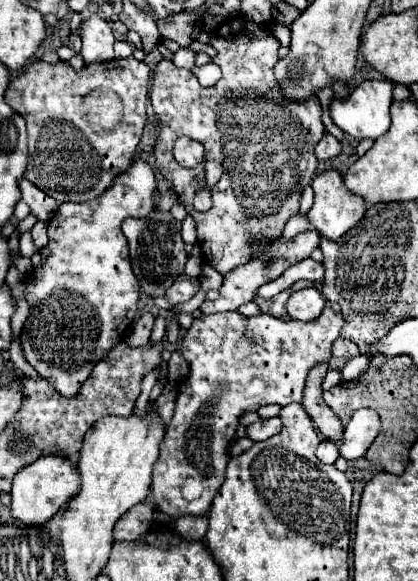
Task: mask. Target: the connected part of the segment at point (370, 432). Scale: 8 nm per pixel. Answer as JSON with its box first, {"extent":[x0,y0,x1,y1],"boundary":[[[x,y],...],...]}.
{"extent":[339,409,381,461],"boundary":[[[357,409],[345,427],[339,451],[347,461],[365,457],[367,449],[381,431],[379,415],[373,409]]]}

